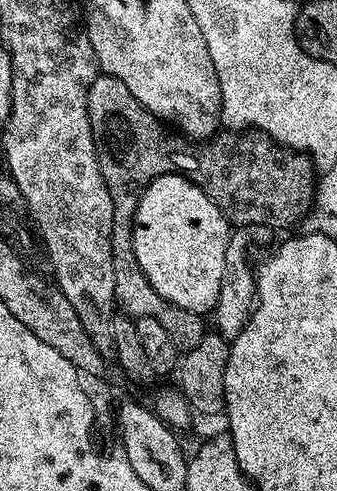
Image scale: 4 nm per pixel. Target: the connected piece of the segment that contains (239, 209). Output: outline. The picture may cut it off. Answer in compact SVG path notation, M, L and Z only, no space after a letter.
M106 73L97 76L94 84L90 84L88 89L88 119L90 120L90 132L94 136L98 168L102 172L102 180L106 180L110 200L114 204L112 263L114 264L114 284L119 309L133 319L158 320L158 324L162 324L162 328L170 332L170 340L174 340L177 350L181 352L198 348L198 344L202 344L206 333L205 315L183 310L178 308L178 304L166 300L152 287L150 280L146 280L146 272L138 268L138 260L134 256L134 244L132 243L132 221L140 203L140 195L158 176L183 174L198 188L202 188L202 192L206 192L210 200L214 200L214 204L222 212L224 219L233 227L266 226L269 231L276 232L283 226L292 226L295 222L303 223L312 211L318 185L316 166L302 151L283 146L280 142L273 140L270 135L263 134L261 130L249 128L239 132L220 132L211 140L189 140L173 132L142 104L138 104L138 100L130 96L130 88L126 88L122 80Z

